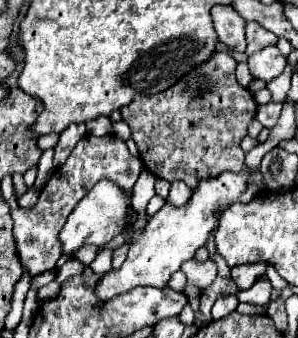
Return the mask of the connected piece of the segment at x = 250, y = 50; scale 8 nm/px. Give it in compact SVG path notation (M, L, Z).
M248 22L246 24L246 40L248 40L248 48L246 48L246 54L254 54L262 48L268 48L268 46L276 46L278 42L278 36L274 36L272 32L268 32L266 28L258 26L256 22Z

